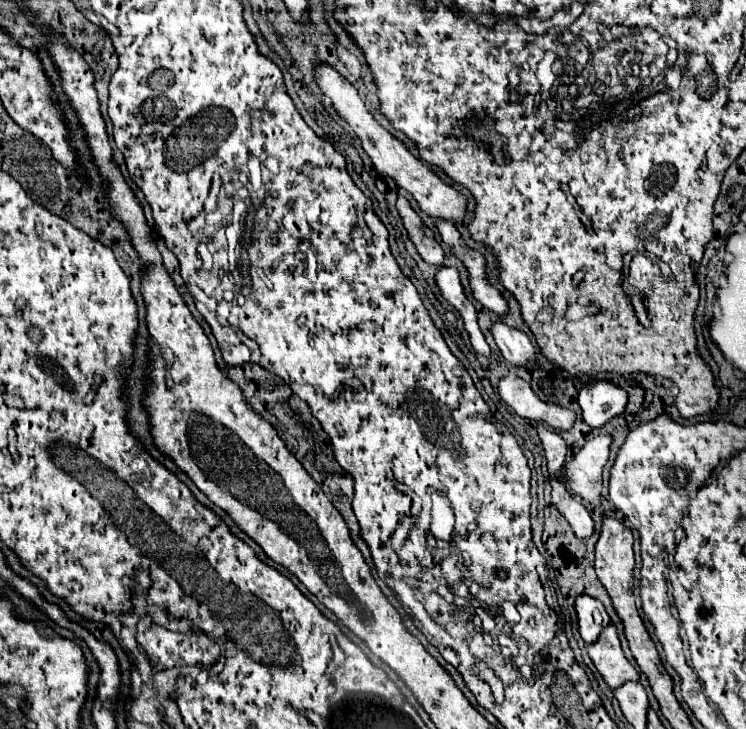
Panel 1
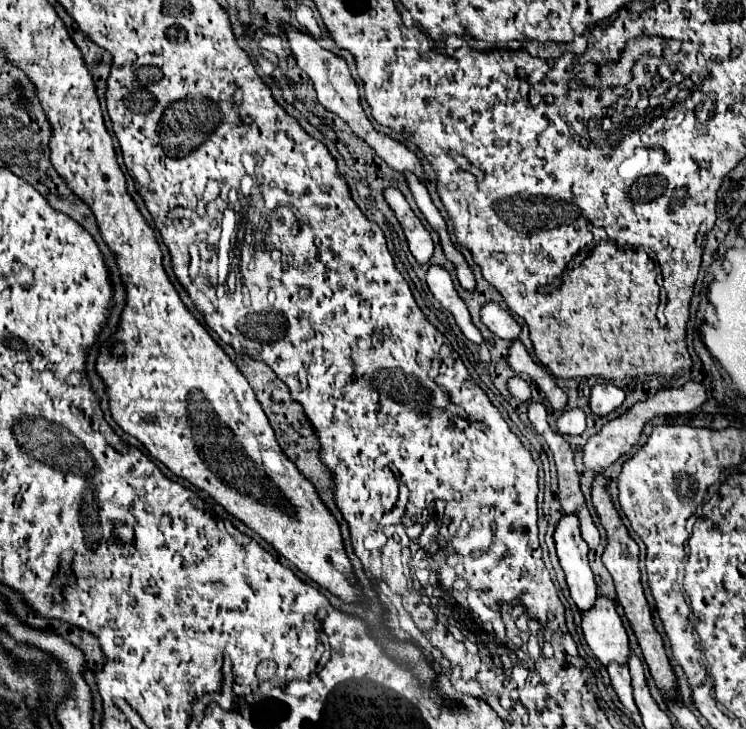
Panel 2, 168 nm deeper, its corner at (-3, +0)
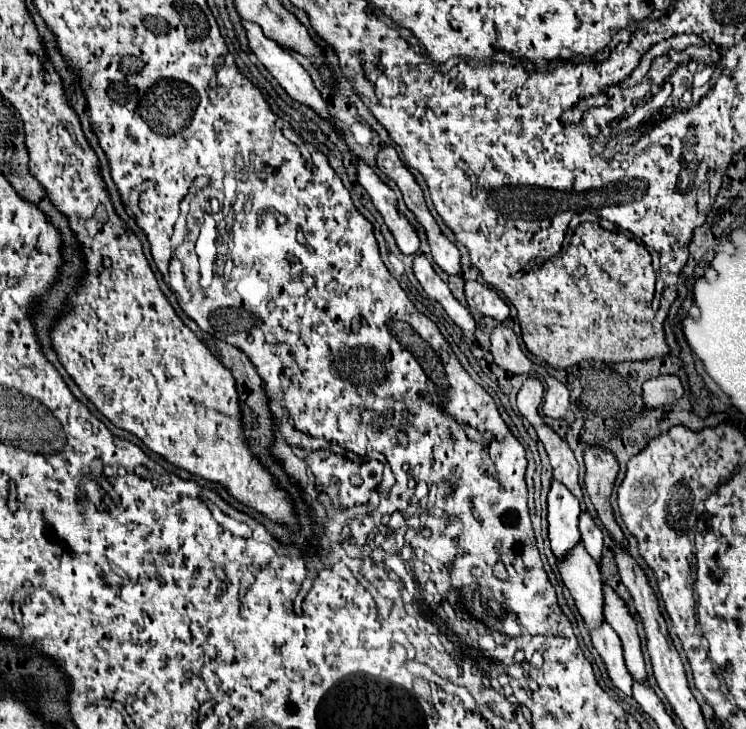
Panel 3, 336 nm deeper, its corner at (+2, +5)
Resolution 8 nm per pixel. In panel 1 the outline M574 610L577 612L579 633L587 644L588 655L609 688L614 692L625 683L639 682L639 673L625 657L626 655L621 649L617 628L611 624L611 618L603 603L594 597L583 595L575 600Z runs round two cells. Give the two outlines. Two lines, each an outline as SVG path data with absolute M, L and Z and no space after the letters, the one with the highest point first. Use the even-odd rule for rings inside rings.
M583 595L575 600L579 633L587 646L593 646L600 639L601 632L611 624L603 603L594 597Z
M614 625L605 627L600 639L586 648L596 670L613 692L625 683L639 682L639 673L625 657Z

